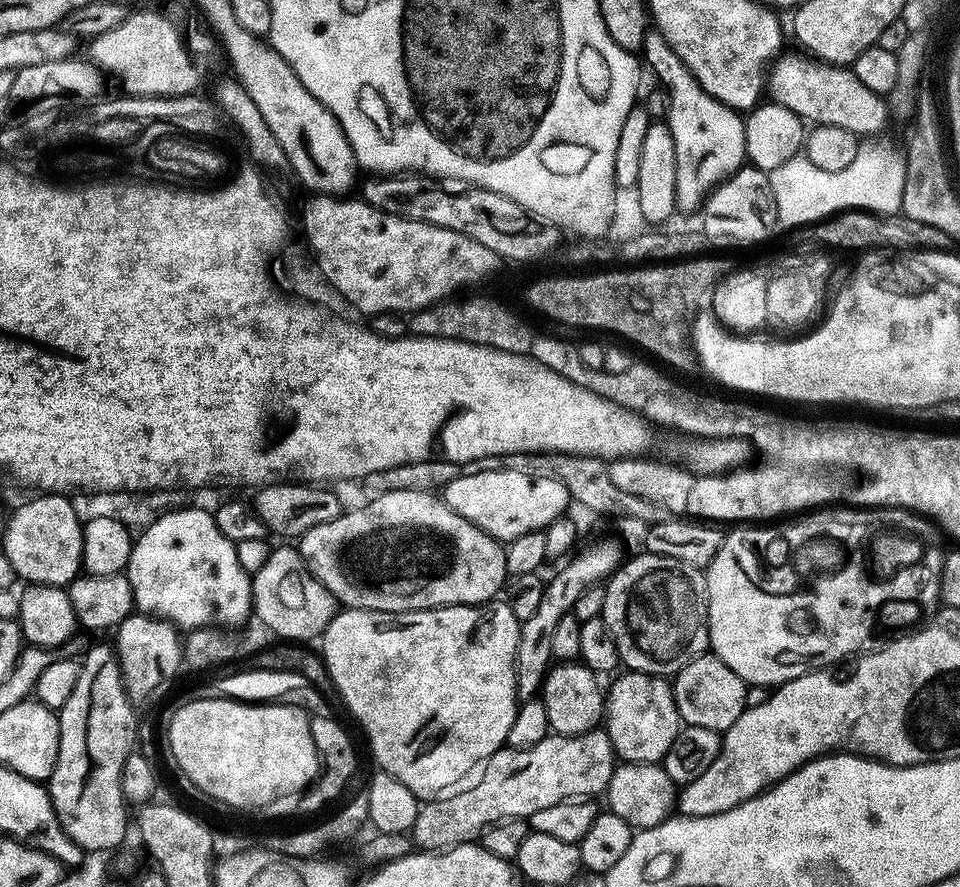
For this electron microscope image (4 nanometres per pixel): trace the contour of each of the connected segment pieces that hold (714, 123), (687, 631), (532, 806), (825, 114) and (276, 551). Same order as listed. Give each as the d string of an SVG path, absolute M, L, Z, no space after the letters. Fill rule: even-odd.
M650 30L646 34L642 60L665 84L660 83L666 89L666 123L674 138L676 199L683 211L684 208L688 212L695 208L697 211L708 199L709 192L745 163L744 120L737 109L727 108L698 83L682 58L674 54L663 33Z
M643 554L644 556L636 556L633 560L625 559L607 581L604 590L604 611L602 613L606 626L610 626L610 634L614 634L614 642L618 646L618 654L620 655L620 663L625 669L634 672L645 672L651 676L671 677L673 674L685 668L691 660L705 655L708 643L708 577L703 571L694 566L690 566L686 562L682 562L678 558L666 558L665 556L653 556L651 554Z
M600 726L580 736L549 734L528 748L505 746L483 765L477 784L427 801L417 814L410 835L424 850L473 843L484 829L500 820L530 818L538 810L554 806L554 802L599 797L599 792L601 795L607 789L617 763L612 740Z
M783 55L778 62L780 69L776 72L776 96L785 108L789 108L794 114L798 114L800 119L805 122L811 122L813 125L825 124L826 126L838 126L842 130L850 130L854 135L867 138L875 132L880 132L884 128L884 123L888 120L888 108L885 97L879 96L874 90L866 90L862 82L848 66L831 66L823 62L815 62L807 55L800 56Z
M273 547L266 558L266 566L258 570L251 577L252 581L252 603L254 605L254 616L259 623L268 629L269 633L278 635L288 642L312 642L312 639L323 637L324 632L328 629L328 624L336 616L338 611L338 602L318 582L318 578L311 570L304 565L304 559L301 558L299 551L292 548Z

